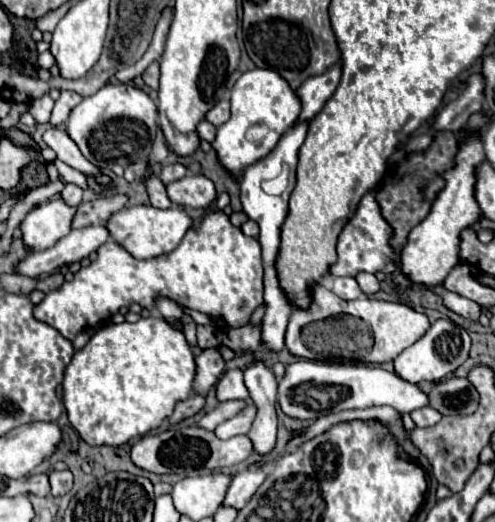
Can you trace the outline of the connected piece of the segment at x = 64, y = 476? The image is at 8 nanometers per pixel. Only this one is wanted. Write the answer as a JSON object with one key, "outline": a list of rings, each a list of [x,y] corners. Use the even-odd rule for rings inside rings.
{"outline":[[[51,471],[49,473],[49,483],[51,483],[51,495],[65,495],[73,487],[73,475],[71,471]]]}

